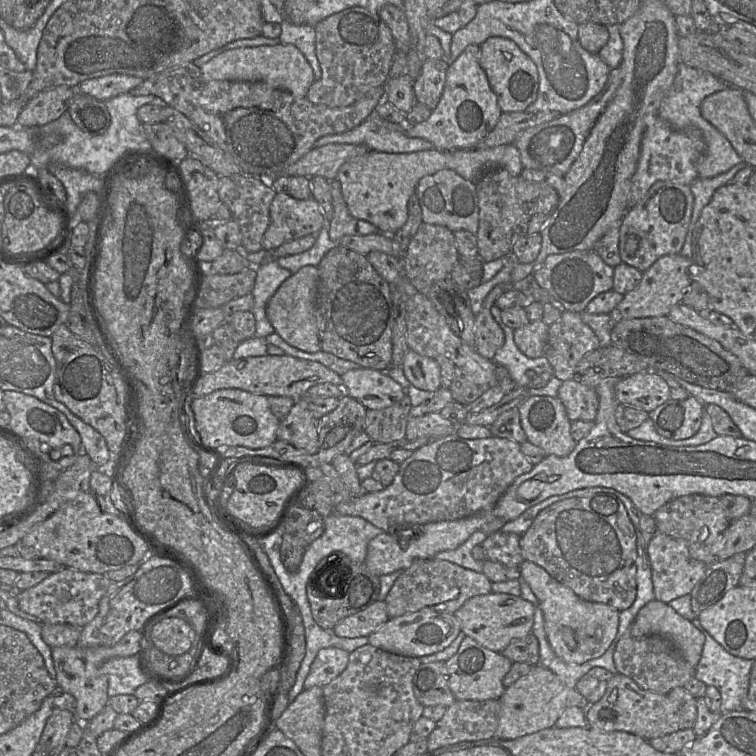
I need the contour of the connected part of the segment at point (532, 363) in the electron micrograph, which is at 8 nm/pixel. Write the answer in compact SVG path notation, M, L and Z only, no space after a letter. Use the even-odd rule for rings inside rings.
M496 305L491 307L490 312L505 335L504 344L496 352L493 360L497 365L506 368L517 387L529 388L531 379L526 375L527 370L533 370L537 375L545 371L553 373L553 368L544 355L528 358L518 349L514 342L514 330L504 324L501 310Z

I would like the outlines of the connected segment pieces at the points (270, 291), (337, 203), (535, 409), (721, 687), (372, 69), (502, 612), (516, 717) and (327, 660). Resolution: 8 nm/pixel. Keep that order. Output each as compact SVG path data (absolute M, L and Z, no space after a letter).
M268 259L256 266L256 278L252 295L254 305L252 313L255 317L255 336L265 338L275 332L266 316L266 305L278 287L292 273L279 266L276 259Z
M337 179L330 181L332 204L334 214L329 222L329 238L338 245L344 236L363 236L380 233L376 226L365 221L354 218L343 198L341 185Z
M531 395L517 408L520 423L527 440L542 448L546 455L564 457L574 450L577 442L571 436L571 421L569 420L563 403L558 397Z
M697 617L692 620L692 623L705 637L701 659L695 667L695 677L704 682L707 686L714 686L719 690L721 694L721 713L728 713L741 709L748 694L750 672L754 661L736 657L728 653L711 637Z
M351 7L320 21L315 27L316 56L322 77L310 86L306 98L330 108L349 106L368 91L385 86L396 51L391 30L378 15L363 7Z
M491 592L467 600L454 615L466 636L473 638L487 649L501 652L512 641L531 634L535 609L535 605L521 596Z
M540 665L533 666L528 674L505 688L498 700L500 717L494 737L503 740L513 740L551 728L566 708L579 707L585 711L590 705L576 688L566 687L552 671Z
M337 647L320 649L304 681L304 689L324 687L330 683L347 667L349 654L350 652Z

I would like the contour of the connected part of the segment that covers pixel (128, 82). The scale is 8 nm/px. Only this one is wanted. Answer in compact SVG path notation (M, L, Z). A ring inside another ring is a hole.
M111 74L82 81L77 86L77 92L90 95L106 102L110 98L128 93L139 86L144 79L126 74Z

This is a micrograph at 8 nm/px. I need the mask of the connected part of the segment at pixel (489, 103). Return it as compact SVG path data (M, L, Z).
M471 44L449 65L438 105L427 120L415 126L407 126L406 135L425 139L440 151L468 150L477 147L495 127L502 113L486 73L480 66L479 55L480 46Z

